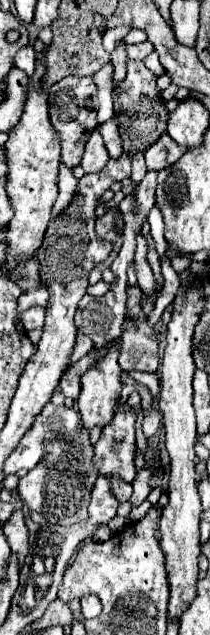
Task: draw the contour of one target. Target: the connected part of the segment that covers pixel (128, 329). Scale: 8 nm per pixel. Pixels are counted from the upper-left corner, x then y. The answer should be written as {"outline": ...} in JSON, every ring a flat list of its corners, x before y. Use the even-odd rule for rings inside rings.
{"outline":[[127,286,127,312,121,334,119,366,123,370,153,372,159,370,159,340,141,312,141,288]]}

